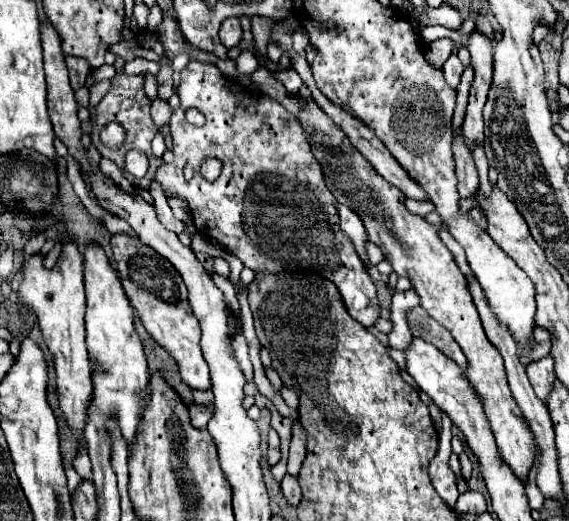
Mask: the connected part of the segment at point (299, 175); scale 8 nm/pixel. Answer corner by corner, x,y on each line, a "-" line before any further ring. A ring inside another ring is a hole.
189,61
187,67
181,71
181,85
177,93
181,105
177,111
173,111
169,123
175,161
171,165
161,165
155,173
155,179
163,185
165,195
181,195
187,199
197,233
221,243
229,253
237,255
243,261
243,265
253,271
265,269
269,273
279,273
281,269
303,267
323,273
337,285
349,315
355,321
359,321
365,329
375,327
381,313
375,283
365,271
365,265
361,263
353,243
345,237
345,233
339,227
337,201
325,187
321,165
313,159
307,135
301,129
301,125
297,125
297,119
271,97
227,79
211,63
-
189,107
195,107
205,115
203,127
187,123
185,111
-
205,157
217,157
223,163
223,171
219,179
213,183
205,181
199,175
199,167
-
187,167
191,167
195,173
191,181
185,179

